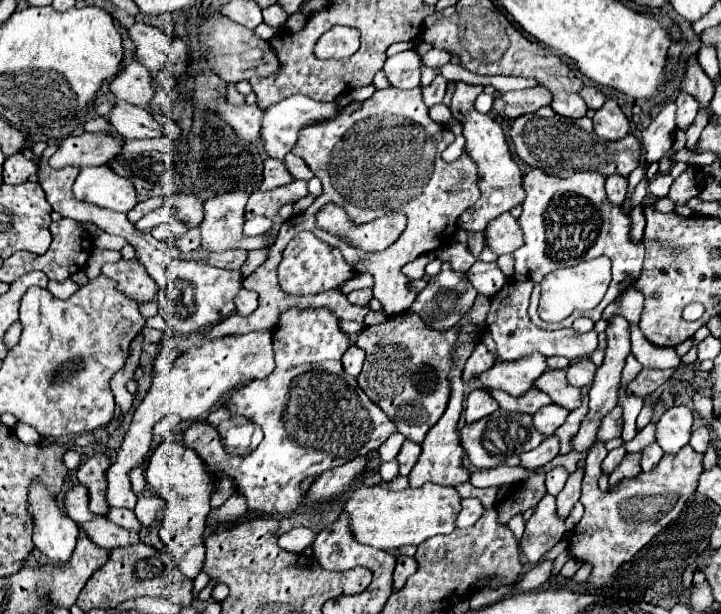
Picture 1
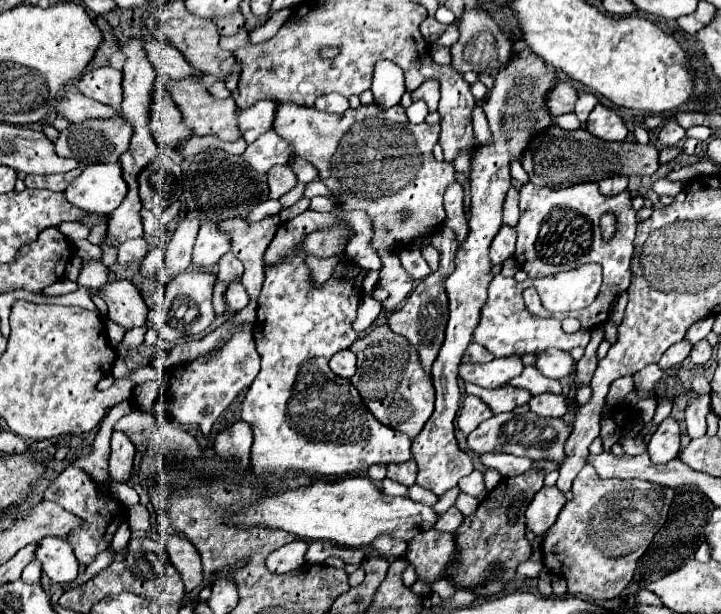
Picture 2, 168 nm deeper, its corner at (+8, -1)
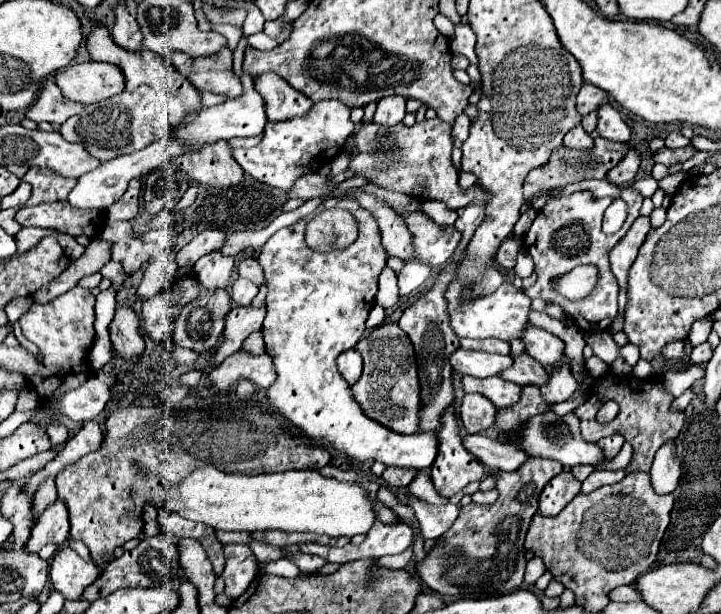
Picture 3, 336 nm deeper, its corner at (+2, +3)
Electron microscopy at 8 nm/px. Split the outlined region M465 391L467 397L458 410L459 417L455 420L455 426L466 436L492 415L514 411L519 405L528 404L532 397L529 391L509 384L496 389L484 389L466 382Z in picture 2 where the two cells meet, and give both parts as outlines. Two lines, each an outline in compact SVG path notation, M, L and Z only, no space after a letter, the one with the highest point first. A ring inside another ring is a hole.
M466 382L465 391L467 395L479 397L495 415L514 411L519 405L528 404L532 397L529 391L509 384L496 387L496 389L484 389L484 387L479 387L474 383Z
M473 395L465 397L458 414L459 417L455 420L455 426L458 426L466 436L469 436L469 433L479 427L479 424L483 423L483 421L494 415L485 402Z

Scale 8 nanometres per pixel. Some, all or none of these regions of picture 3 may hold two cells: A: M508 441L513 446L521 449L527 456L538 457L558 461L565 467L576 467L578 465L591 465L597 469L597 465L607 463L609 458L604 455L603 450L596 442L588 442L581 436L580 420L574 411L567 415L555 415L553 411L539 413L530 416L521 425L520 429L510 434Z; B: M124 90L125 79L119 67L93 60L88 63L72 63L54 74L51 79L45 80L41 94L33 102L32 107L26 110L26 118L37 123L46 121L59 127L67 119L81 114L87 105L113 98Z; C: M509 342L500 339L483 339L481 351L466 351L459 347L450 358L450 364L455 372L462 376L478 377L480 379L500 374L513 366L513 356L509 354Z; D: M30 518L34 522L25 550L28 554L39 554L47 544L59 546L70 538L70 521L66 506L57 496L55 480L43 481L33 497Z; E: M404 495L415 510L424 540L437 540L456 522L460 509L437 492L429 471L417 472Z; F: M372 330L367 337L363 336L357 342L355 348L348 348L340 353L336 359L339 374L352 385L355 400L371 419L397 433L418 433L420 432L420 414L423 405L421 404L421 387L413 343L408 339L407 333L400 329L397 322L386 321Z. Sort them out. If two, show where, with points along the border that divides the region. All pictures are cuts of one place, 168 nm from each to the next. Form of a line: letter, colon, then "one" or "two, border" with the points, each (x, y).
A: one
B: two, border (52, 78), (68, 98), (82, 102), (85, 106)
C: two, border (481, 351), (495, 353), (508, 353)
D: two, border (59, 499), (49, 506), (34, 522)
E: two, border (408, 488), (418, 498), (422, 498), (432, 504), (448, 502)
F: two, border (354, 348), (361, 357), (362, 368), (352, 386)

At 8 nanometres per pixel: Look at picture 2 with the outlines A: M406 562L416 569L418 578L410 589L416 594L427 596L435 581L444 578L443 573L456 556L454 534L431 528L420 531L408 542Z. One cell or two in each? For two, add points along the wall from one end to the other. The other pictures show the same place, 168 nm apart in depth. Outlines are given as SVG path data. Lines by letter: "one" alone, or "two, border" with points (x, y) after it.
A: one

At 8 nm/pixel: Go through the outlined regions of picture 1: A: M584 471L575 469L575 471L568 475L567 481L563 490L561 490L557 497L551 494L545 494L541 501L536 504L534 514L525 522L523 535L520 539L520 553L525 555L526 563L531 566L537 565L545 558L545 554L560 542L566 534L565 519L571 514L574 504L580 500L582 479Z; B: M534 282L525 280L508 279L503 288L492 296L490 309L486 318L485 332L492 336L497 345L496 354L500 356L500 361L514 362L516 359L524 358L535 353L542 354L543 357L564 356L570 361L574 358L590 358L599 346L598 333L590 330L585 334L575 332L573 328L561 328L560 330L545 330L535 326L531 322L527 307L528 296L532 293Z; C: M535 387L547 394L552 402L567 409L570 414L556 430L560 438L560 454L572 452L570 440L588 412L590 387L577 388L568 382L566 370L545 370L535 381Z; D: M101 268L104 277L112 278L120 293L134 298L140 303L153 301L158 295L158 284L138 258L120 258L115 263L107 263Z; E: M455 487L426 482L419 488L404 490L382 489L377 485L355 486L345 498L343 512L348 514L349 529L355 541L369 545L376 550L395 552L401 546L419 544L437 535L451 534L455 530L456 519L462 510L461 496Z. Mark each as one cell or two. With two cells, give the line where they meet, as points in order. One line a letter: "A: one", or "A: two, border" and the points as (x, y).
A: two, border (556, 497), (555, 513), (563, 520)
B: one
C: two, border (580, 389), (581, 401), (570, 413)
D: one
E: one

